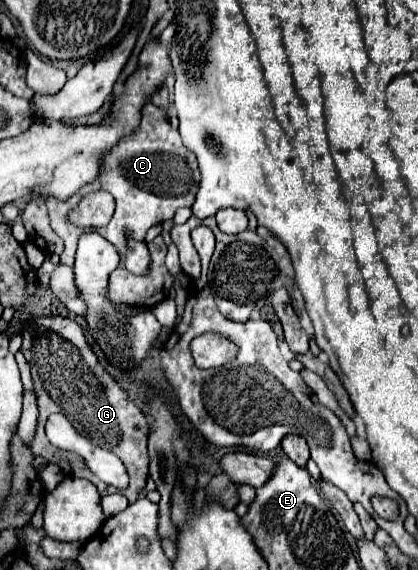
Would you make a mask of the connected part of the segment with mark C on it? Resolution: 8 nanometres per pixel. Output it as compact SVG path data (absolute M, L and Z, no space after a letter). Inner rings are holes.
M146 103L142 109L142 123L140 127L124 137L106 157L100 167L100 175L94 183L88 187L82 187L72 199L60 203L56 199L46 199L50 219L52 219L52 229L64 239L64 253L60 255L60 263L64 265L74 265L74 253L76 253L76 241L80 233L86 231L96 231L102 237L106 237L120 253L120 257L126 251L126 235L132 235L138 241L144 241L146 231L154 225L160 225L164 219L172 219L176 209L180 207L190 207L196 197L196 189L200 185L200 169L198 161L190 155L190 151L184 147L180 133L174 131L168 123L168 117L164 115L162 109L154 107L152 103ZM94 189L104 189L110 191L112 197L116 199L116 213L114 219L106 227L80 229L78 225L72 225L68 221L70 211L78 205L78 201L88 195Z

